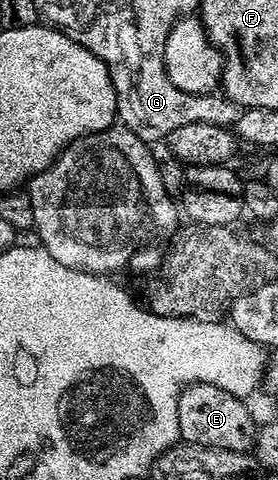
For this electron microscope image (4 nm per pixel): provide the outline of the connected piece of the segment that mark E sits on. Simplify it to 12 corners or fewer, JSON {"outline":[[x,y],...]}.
{"outline":[[206,382],[178,396],[183,443],[249,451],[247,403]]}

